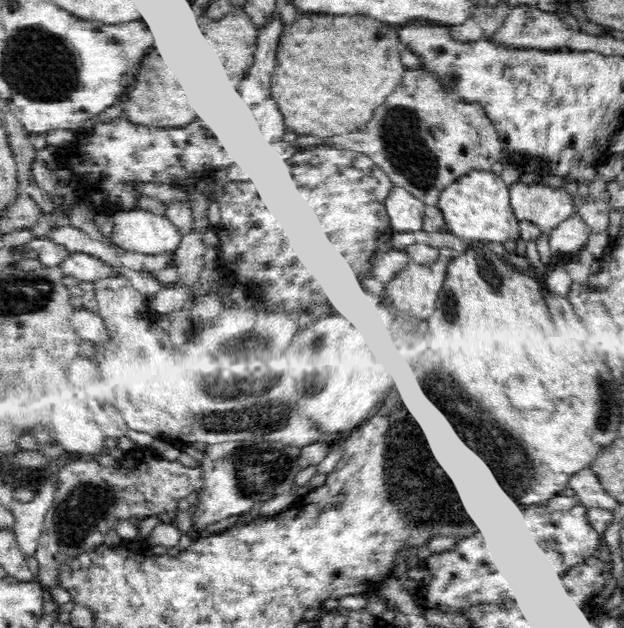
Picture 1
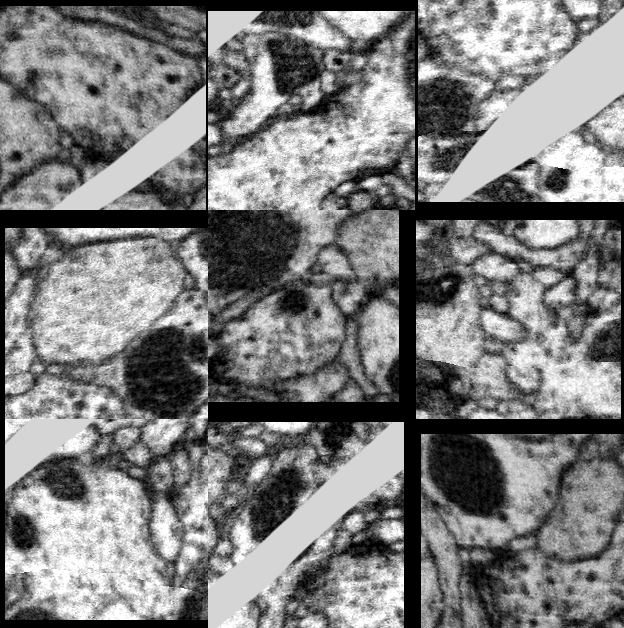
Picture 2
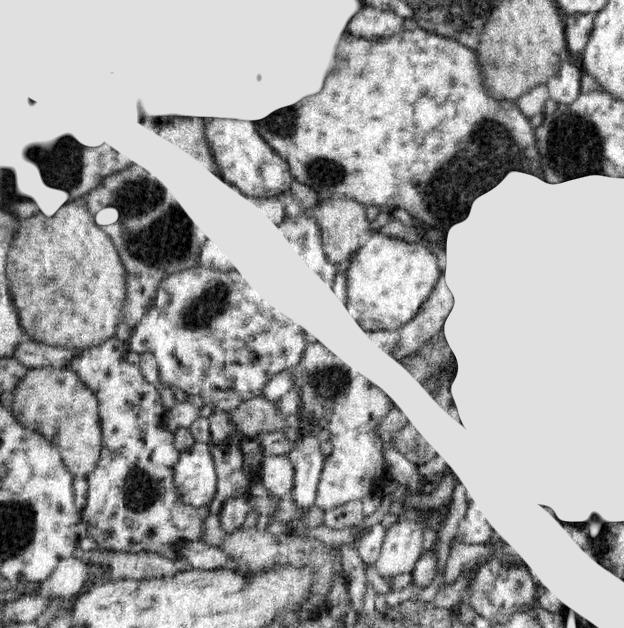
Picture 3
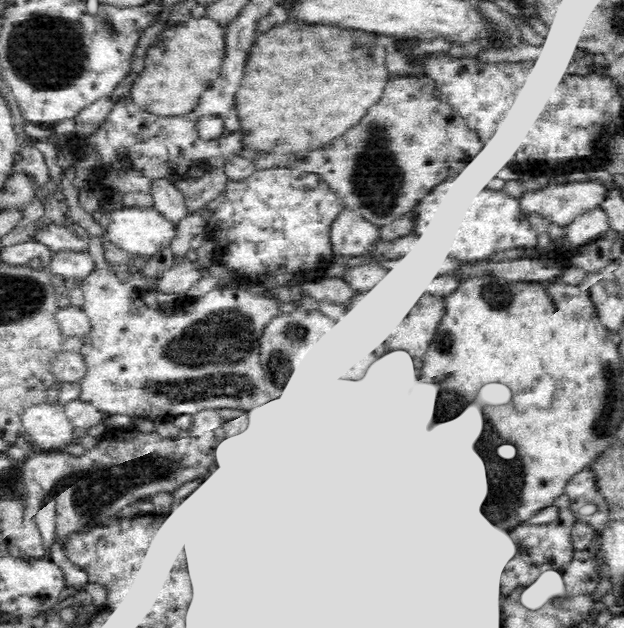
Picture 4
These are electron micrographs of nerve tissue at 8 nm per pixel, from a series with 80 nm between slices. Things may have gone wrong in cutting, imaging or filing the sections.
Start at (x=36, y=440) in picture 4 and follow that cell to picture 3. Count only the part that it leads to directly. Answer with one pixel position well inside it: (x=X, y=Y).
(x=402, y=548)

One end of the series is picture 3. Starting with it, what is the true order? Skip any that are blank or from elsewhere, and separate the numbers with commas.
3, 2, 1, 4

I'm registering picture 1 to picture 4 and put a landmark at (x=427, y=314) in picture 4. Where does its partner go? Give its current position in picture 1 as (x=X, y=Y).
(x=439, y=276)

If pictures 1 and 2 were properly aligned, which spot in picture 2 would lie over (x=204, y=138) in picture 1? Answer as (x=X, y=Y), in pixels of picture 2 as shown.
(x=614, y=569)

